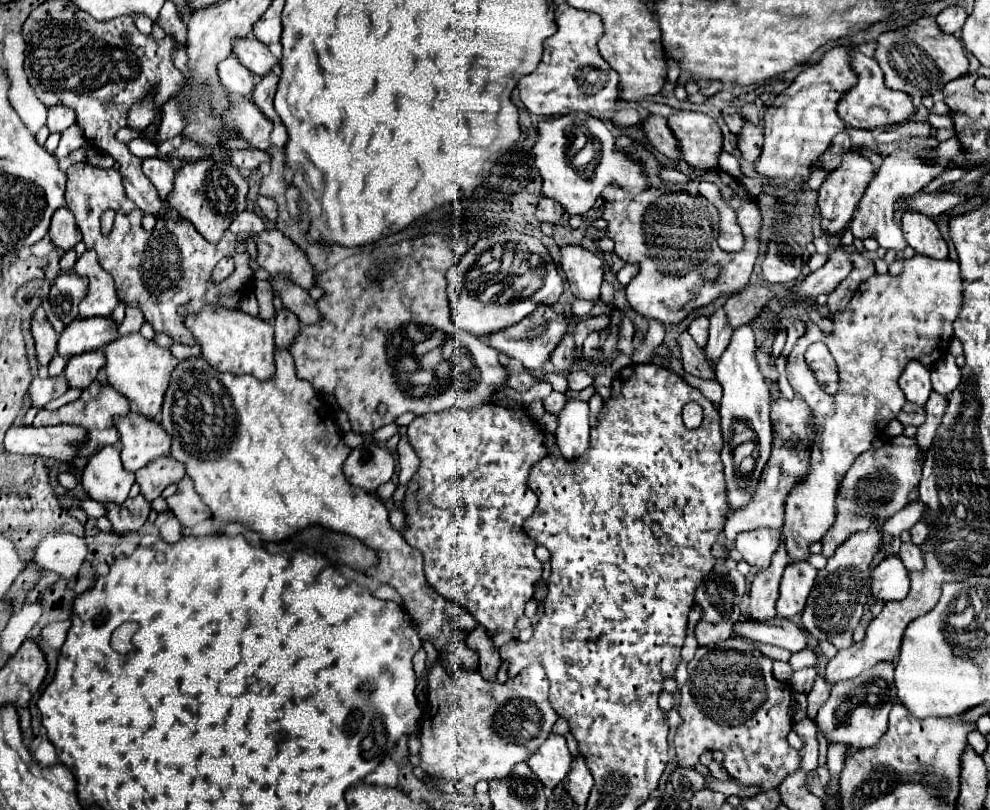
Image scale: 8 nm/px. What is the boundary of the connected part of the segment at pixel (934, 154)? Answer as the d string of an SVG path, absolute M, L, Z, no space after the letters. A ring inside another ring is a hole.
M951 137L947 141L941 141L937 147L929 149L929 157L917 157L913 151L909 149L895 149L891 155L887 155L883 159L881 169L877 171L877 175L873 177L873 181L869 183L861 203L859 203L859 213L853 215L851 221L851 233L857 239L875 239L883 249L895 249L895 251L903 251L907 247L907 241L903 239L903 231L901 227L893 221L893 203L899 201L899 197L905 195L913 195L917 191L921 191L925 185L929 185L939 173L943 173L947 169L947 165L951 163L951 159L955 155L961 153L961 143L957 137Z

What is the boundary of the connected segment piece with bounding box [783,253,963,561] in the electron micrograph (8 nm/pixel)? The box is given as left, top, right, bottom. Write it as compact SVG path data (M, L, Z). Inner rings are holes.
M915 253L911 259L905 261L905 267L899 275L871 275L867 281L861 283L861 287L855 291L853 299L845 307L841 315L833 319L833 331L831 335L823 333L815 323L807 325L807 331L797 339L793 351L789 353L789 363L787 363L787 379L795 391L797 397L801 397L809 409L811 417L815 423L815 429L819 431L819 451L821 451L821 461L813 463L809 467L807 477L801 483L795 483L787 495L785 501L785 525L783 525L783 535L785 535L785 545L789 551L789 557L793 561L803 561L809 555L809 545L819 541L827 529L833 525L835 519L835 495L837 487L841 485L841 479L853 465L853 461L867 449L871 449L873 439L877 437L879 431L885 429L889 419L897 417L901 407L907 403L897 379L905 367L905 361L909 359L921 359L935 363L941 359L941 355L949 353L949 343L953 337L953 323L959 317L963 309L963 275L961 275L961 265L951 259L933 259ZM815 341L823 341L833 359L837 361L839 367L839 385L841 389L835 395L827 395L821 391L817 385L813 373L809 371L803 355L807 347Z

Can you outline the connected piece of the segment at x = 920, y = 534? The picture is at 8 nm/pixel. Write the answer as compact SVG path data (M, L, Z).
M925 521L915 523L915 527L911 529L911 537L913 537L915 545L921 545L927 539L927 535L929 535L929 525Z

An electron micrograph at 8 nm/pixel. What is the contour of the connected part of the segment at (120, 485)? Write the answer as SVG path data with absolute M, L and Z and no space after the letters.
M103 447L95 453L83 469L81 485L95 501L113 501L121 505L131 485L135 483L135 475L127 473L119 459L119 447Z

